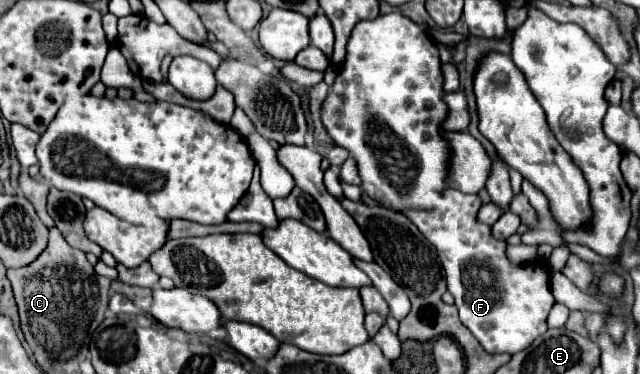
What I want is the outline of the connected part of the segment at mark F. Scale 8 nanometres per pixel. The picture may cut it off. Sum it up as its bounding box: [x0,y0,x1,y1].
[403,188,555,354]

